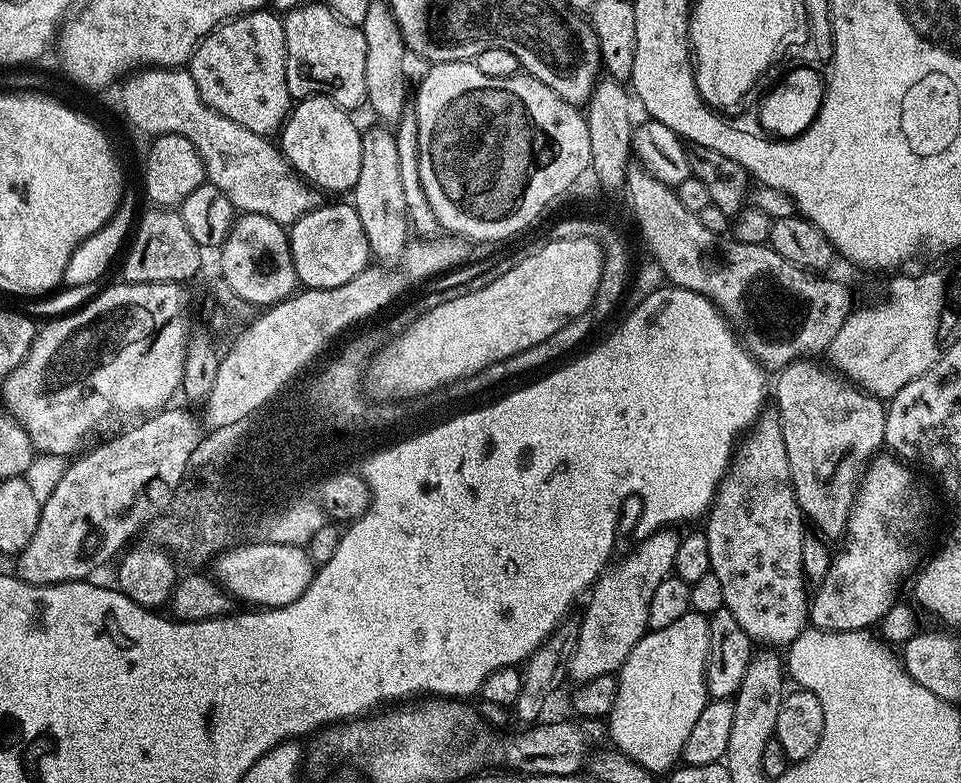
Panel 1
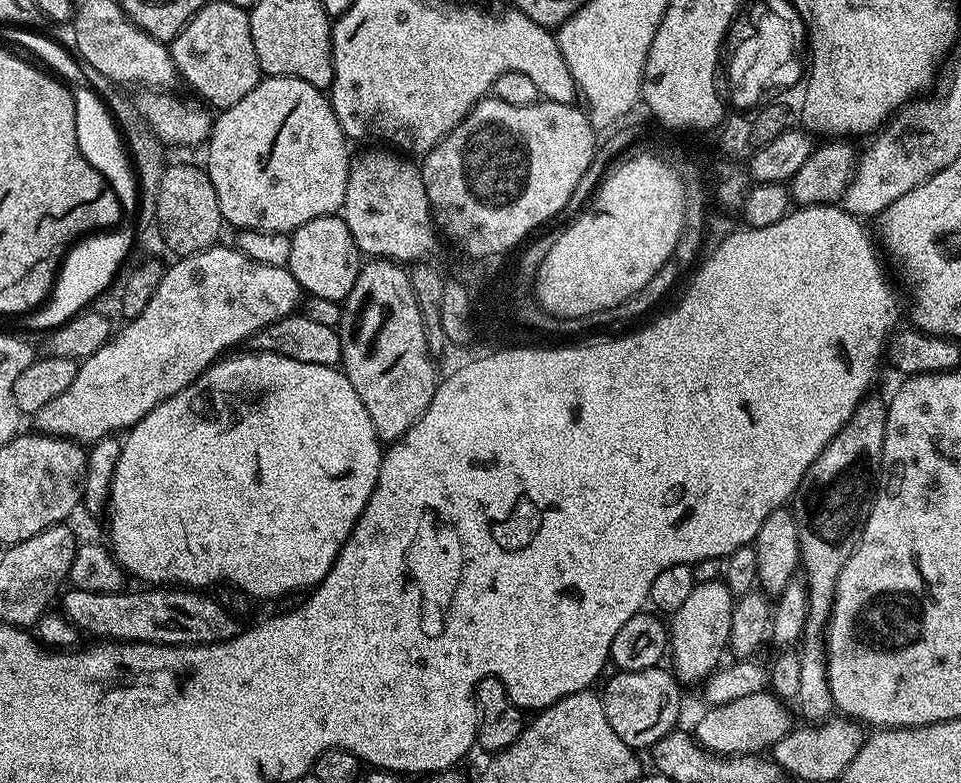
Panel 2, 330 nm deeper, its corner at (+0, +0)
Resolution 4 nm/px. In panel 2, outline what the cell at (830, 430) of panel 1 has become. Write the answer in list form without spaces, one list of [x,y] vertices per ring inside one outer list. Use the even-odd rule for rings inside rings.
[[[876,394],[869,395],[856,407],[856,413],[850,422],[824,447],[818,458],[806,470],[800,487],[790,504],[790,510],[796,515],[798,538],[800,539],[800,562],[802,576],[808,586],[808,621],[804,624],[802,645],[804,652],[799,653],[802,662],[800,686],[794,701],[794,708],[800,711],[801,721],[823,722],[833,715],[834,705],[830,686],[828,685],[828,654],[826,651],[826,625],[832,611],[832,602],[836,598],[838,574],[842,574],[842,566],[854,554],[858,542],[862,538],[862,530],[866,526],[866,518],[870,518],[872,501],[876,495],[876,482],[880,474],[882,446],[886,438],[886,414],[888,405]]]

